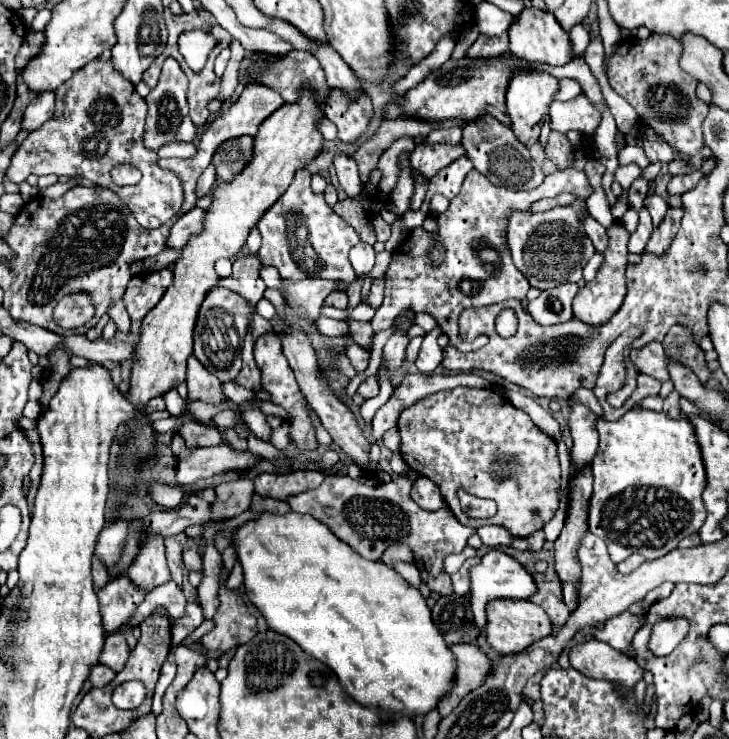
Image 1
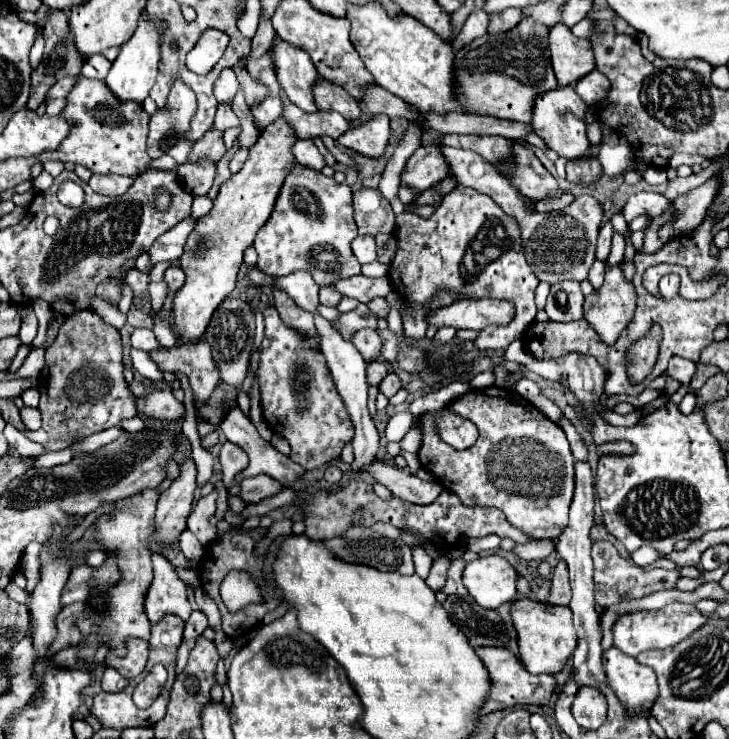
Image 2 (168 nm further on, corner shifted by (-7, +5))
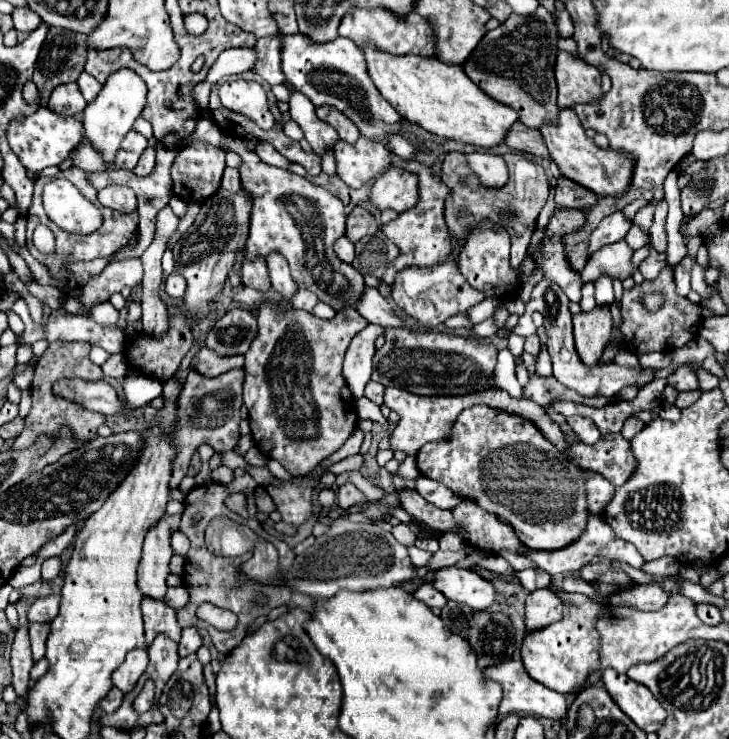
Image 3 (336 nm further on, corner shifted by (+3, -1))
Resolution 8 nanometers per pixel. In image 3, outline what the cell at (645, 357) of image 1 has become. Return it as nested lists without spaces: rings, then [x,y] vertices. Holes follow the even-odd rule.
[[[679,367],[667,381],[677,391],[693,391],[693,389],[699,389],[697,373],[691,367]]]

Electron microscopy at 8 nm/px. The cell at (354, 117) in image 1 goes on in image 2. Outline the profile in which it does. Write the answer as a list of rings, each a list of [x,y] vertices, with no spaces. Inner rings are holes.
[[[379,113],[369,121],[345,131],[339,137],[339,143],[367,157],[379,157],[385,151],[387,139],[389,139],[389,117]]]

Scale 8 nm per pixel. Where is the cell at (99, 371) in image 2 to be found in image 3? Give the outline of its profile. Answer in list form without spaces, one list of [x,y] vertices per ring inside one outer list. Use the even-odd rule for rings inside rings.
[[[49,343],[47,351],[43,357],[37,361],[35,367],[35,377],[31,383],[31,395],[33,395],[33,405],[31,413],[25,419],[25,429],[23,433],[15,439],[13,447],[23,449],[29,447],[37,435],[47,433],[47,435],[57,435],[61,427],[69,427],[77,439],[93,439],[97,437],[97,427],[105,423],[105,417],[101,413],[87,413],[87,409],[81,409],[81,405],[73,405],[71,401],[61,401],[61,397],[53,397],[53,383],[59,381],[61,377],[81,377],[87,381],[99,381],[103,377],[103,371],[99,365],[89,361],[89,343]]]

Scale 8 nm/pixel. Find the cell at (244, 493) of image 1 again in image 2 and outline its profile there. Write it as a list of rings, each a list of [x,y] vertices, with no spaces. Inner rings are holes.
[[[257,475],[257,477],[243,479],[239,497],[245,503],[259,503],[261,499],[275,495],[279,489],[281,489],[281,483],[277,479],[271,479],[269,475]]]

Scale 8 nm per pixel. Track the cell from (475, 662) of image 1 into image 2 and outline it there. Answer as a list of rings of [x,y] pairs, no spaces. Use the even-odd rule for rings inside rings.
[[[477,647],[475,653],[483,661],[487,673],[489,673],[489,683],[491,683],[489,697],[487,697],[485,705],[479,709],[479,717],[485,715],[485,713],[493,713],[497,709],[507,709],[507,707],[519,705],[519,703],[521,705],[545,705],[549,701],[551,693],[555,691],[555,679],[551,675],[529,673],[517,661],[517,657],[505,647]]]

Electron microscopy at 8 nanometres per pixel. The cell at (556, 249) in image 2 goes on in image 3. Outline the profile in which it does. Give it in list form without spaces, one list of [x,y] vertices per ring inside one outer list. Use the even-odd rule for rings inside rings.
[[[543,239],[541,255],[537,255],[537,267],[541,267],[545,277],[553,279],[565,291],[565,295],[571,301],[579,303],[583,281],[569,267],[569,263],[567,263],[567,259],[563,255],[563,241],[545,241]]]

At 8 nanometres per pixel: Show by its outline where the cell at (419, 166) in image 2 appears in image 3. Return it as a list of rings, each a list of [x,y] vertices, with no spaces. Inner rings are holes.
[[[389,167],[379,179],[375,179],[369,201],[381,211],[393,209],[403,213],[417,203],[417,177],[405,173],[405,169]]]

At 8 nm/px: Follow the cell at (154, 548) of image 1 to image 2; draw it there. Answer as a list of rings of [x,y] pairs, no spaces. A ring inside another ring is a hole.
[[[155,551],[151,555],[153,561],[153,581],[145,593],[145,613],[149,621],[159,621],[161,615],[173,613],[183,621],[191,615],[191,605],[187,601],[185,583],[179,579],[175,567],[169,559]]]

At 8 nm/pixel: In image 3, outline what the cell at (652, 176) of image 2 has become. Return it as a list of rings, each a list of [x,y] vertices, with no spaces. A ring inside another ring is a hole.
[[[662,199],[657,207],[655,207],[655,215],[653,215],[653,223],[649,227],[649,235],[651,235],[651,245],[657,253],[667,253],[667,235],[666,235],[666,217],[668,213],[668,205],[665,199]]]

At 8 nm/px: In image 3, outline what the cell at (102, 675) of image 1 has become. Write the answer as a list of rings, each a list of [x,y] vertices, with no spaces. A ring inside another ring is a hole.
[[[113,687],[113,689],[107,693],[105,701],[101,701],[101,705],[99,705],[99,707],[101,707],[105,713],[113,713],[113,711],[117,711],[117,709],[119,709],[121,701],[123,701],[123,693],[121,693],[117,687]]]

